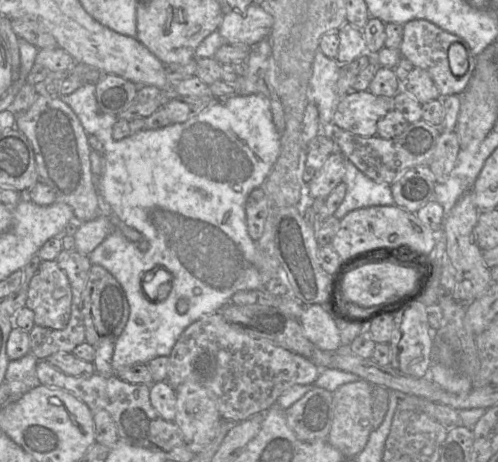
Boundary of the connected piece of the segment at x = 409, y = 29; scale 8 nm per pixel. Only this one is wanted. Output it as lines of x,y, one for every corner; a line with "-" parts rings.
414,19
408,21
403,25
403,32
402,43
399,47
401,56
408,59
414,67
422,68
429,73
439,90
441,98
453,94
462,95
475,70
476,57
469,50
469,68
467,72
463,75
456,75
450,68
448,50
453,43
464,40
424,19

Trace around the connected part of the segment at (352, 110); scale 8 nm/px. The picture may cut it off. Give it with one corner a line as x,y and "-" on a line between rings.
352,90
339,99
332,122
354,134
374,136
379,119
390,110
394,110
393,97
377,96
369,90

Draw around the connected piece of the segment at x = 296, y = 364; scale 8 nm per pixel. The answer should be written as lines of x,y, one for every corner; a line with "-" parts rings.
213,312
190,324
178,338
168,358
168,384
175,391
184,383
199,385
215,403
221,420
233,424
266,411
276,404
277,398
288,388
314,383
320,373
320,368
310,359
268,340
250,337
229,324
220,312

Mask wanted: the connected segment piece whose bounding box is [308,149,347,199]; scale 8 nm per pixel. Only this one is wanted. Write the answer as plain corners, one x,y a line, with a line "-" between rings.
338,149
329,155
323,166
308,183
309,193
313,199
326,199
332,190
342,182
346,160

